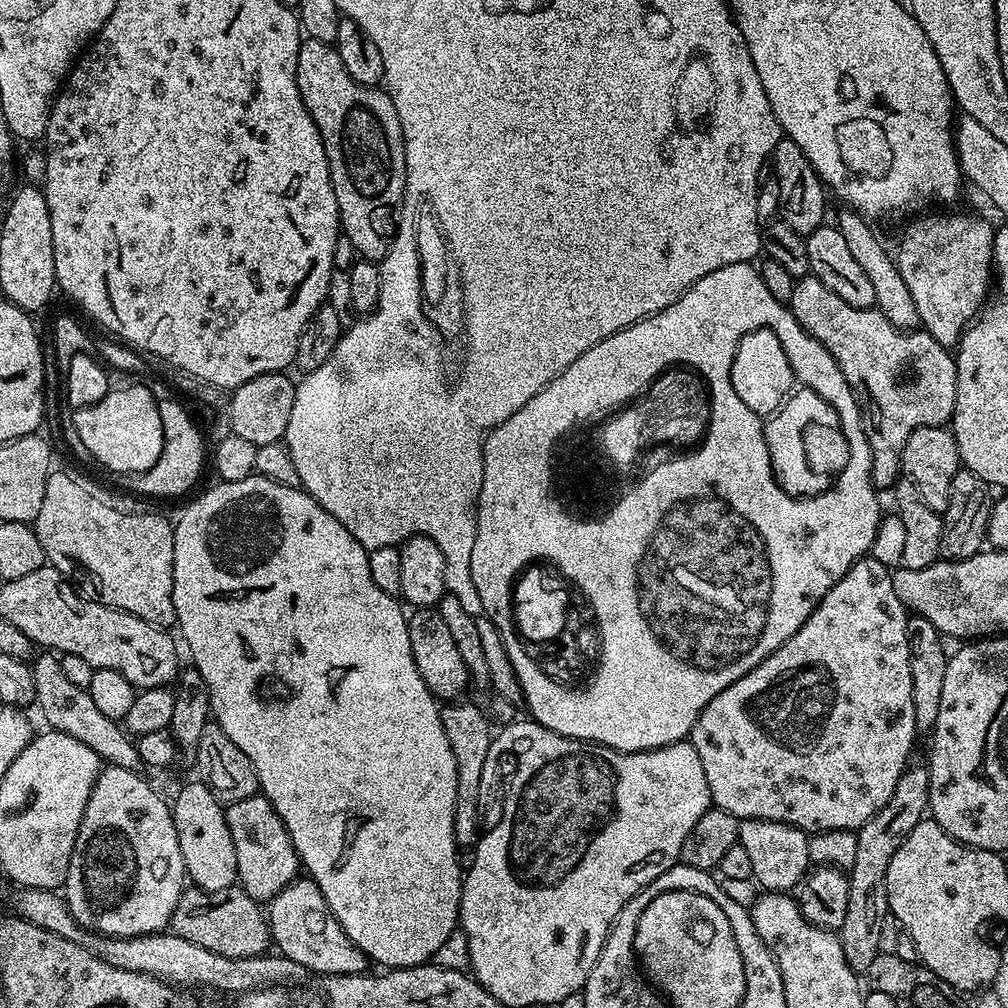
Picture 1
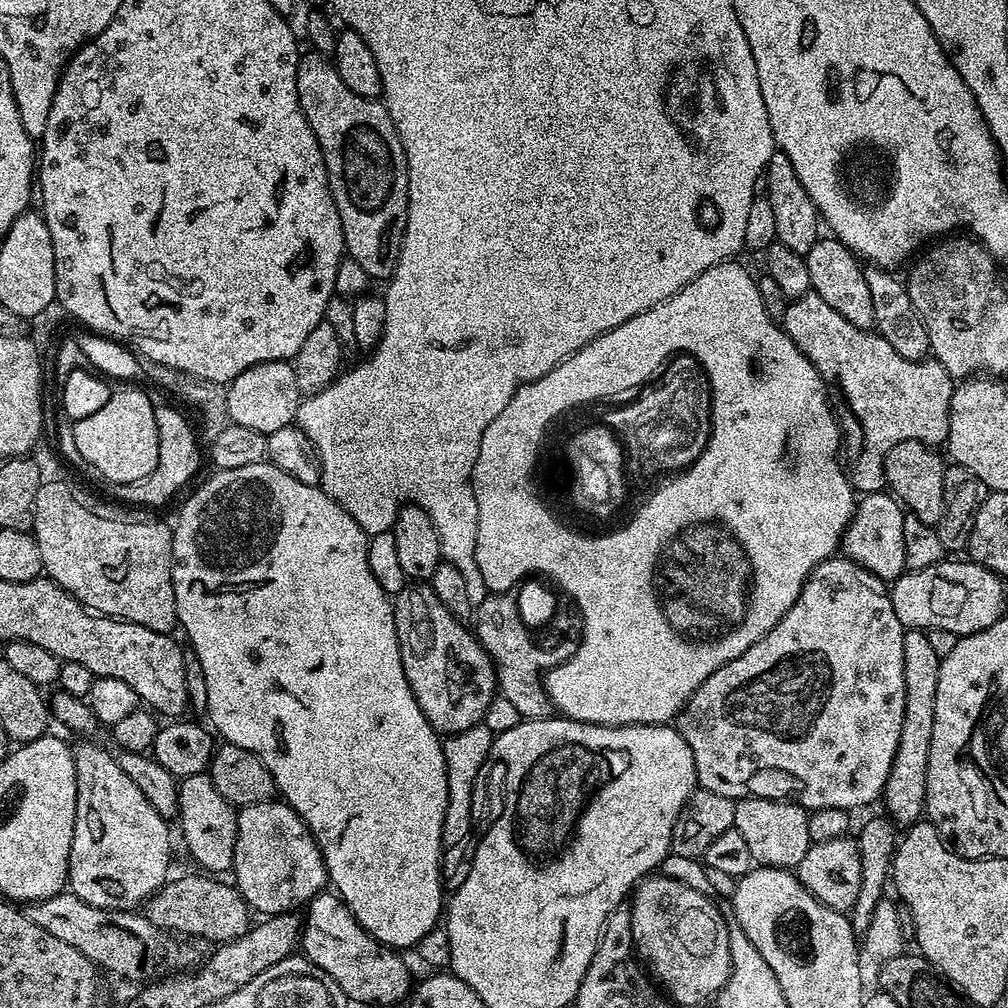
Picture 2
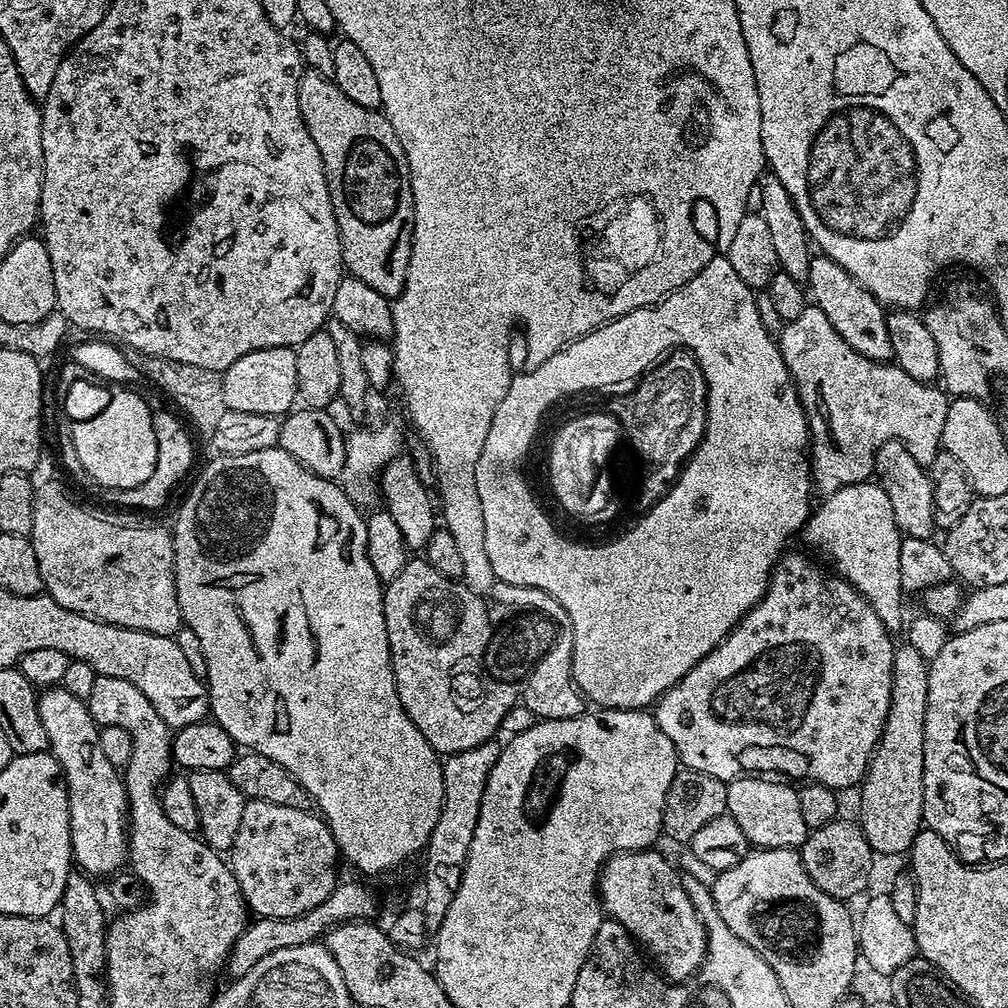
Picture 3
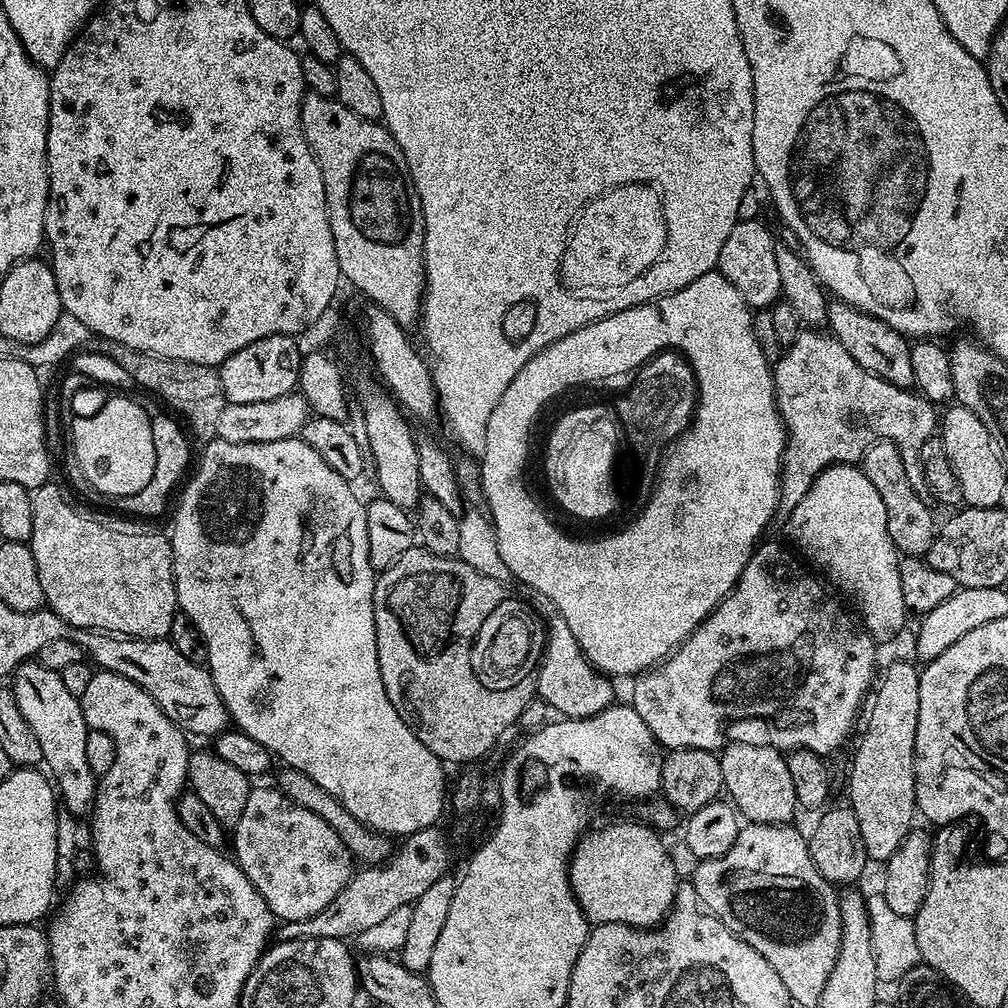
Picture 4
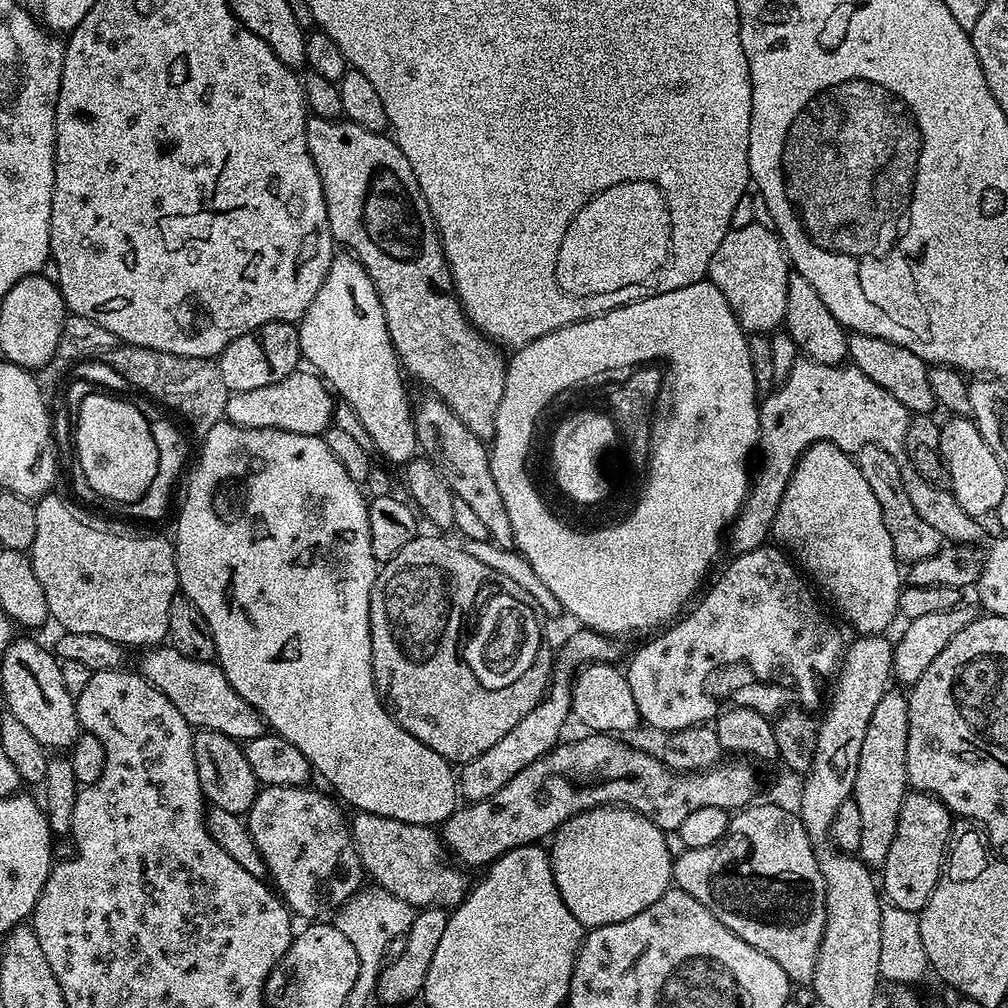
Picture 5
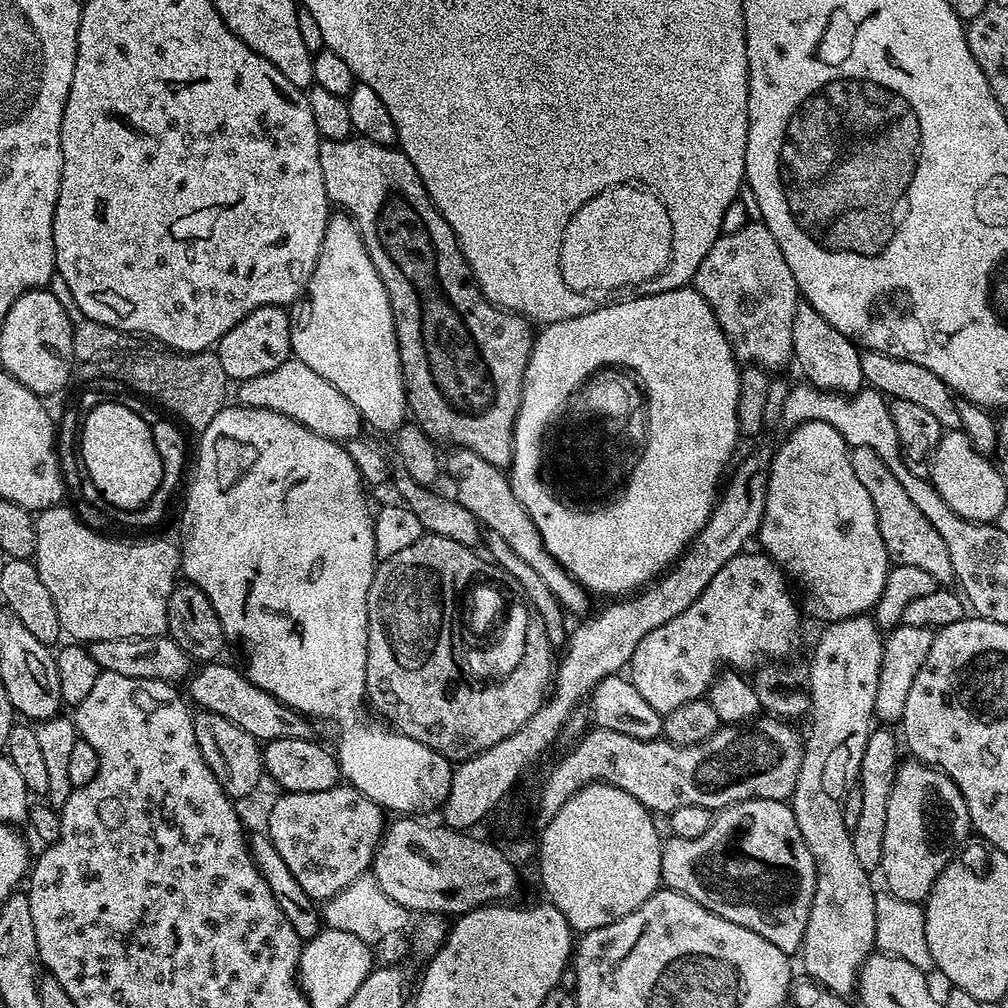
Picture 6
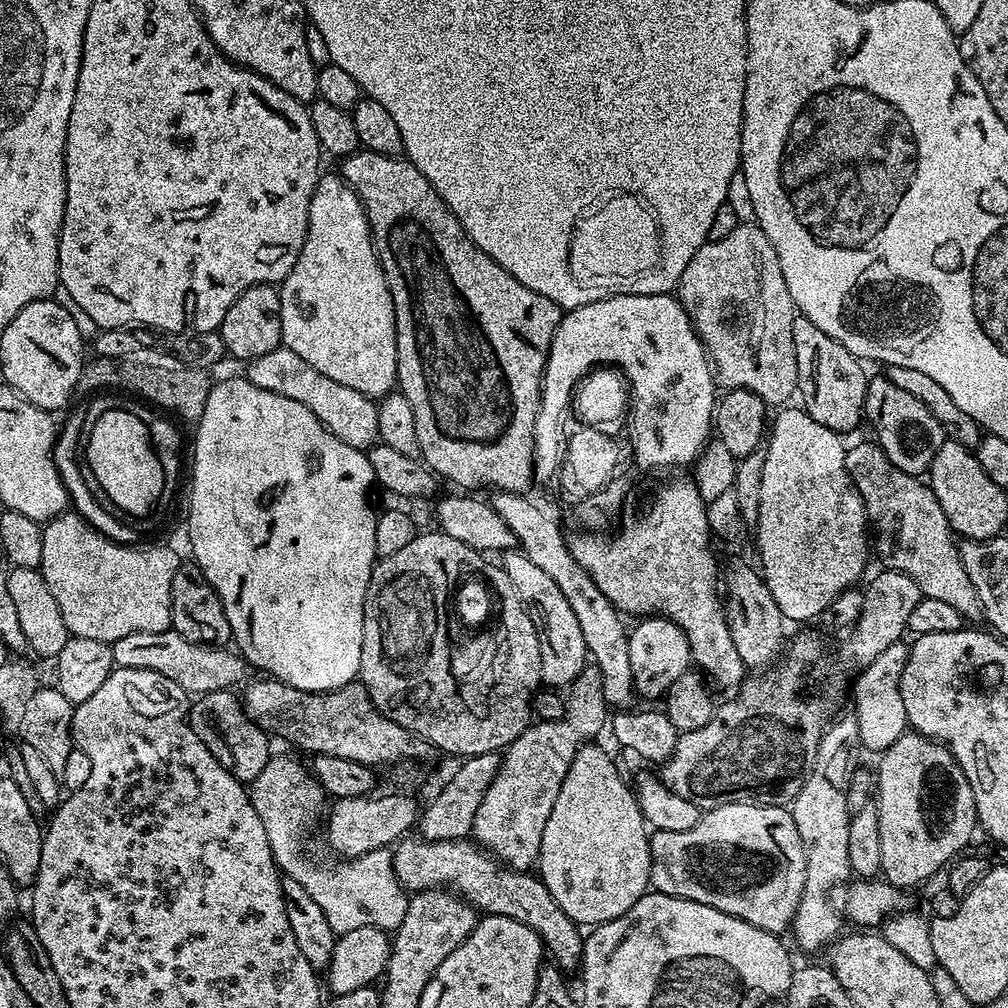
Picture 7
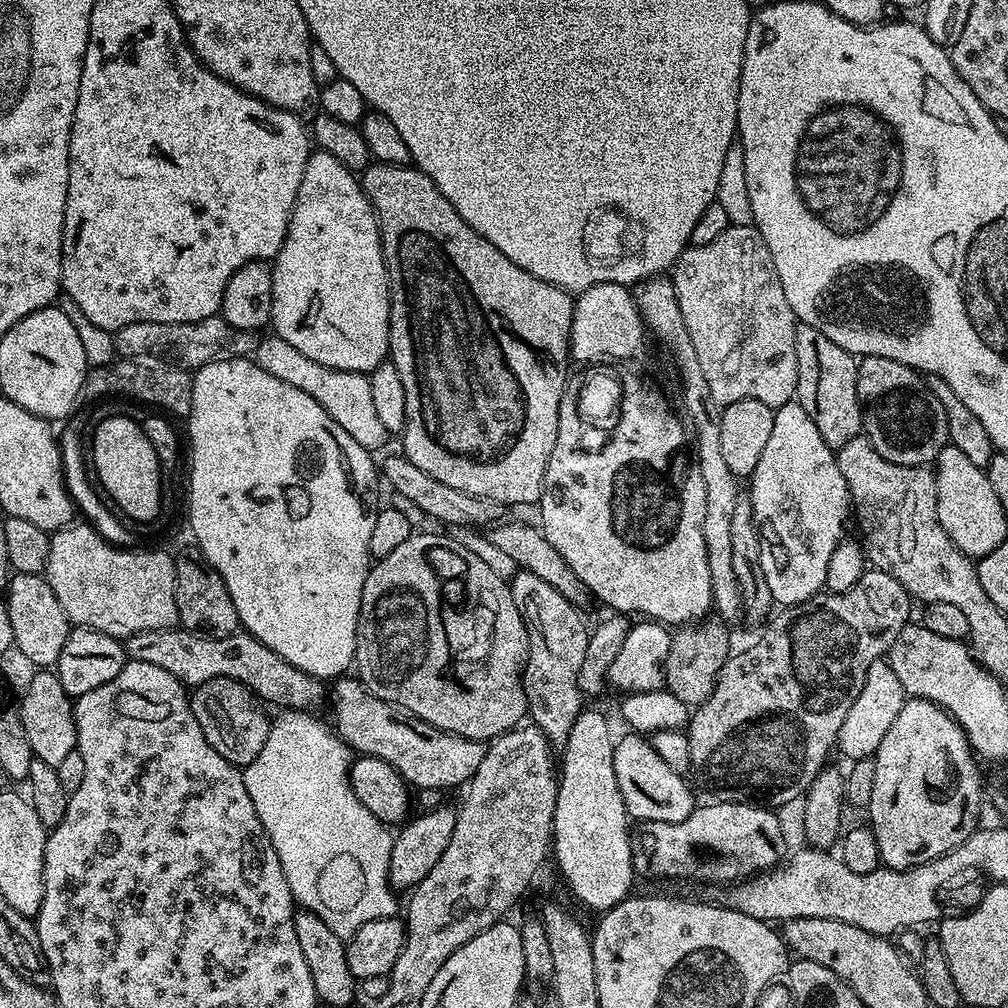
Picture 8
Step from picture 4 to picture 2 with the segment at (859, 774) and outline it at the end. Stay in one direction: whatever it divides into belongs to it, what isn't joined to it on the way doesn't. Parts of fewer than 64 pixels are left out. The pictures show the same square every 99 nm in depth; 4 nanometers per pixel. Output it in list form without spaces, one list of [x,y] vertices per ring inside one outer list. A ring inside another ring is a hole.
[[[908,630],[904,634],[904,677],[908,685],[906,706],[902,714],[902,738],[898,738],[898,750],[890,766],[882,797],[883,811],[893,824],[911,826],[921,819],[926,798],[926,766],[930,762],[930,734],[934,734],[934,687],[931,685],[938,678],[940,669],[938,655],[927,642],[927,631]],[[921,680],[928,684],[919,688],[916,683]],[[904,824],[904,825],[903,825]]]

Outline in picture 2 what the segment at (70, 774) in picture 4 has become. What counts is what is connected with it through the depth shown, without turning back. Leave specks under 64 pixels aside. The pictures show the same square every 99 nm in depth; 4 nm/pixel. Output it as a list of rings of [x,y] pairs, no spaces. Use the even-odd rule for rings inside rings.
[[[96,742],[80,743],[84,744],[72,748],[76,771],[76,817],[74,842],[70,842],[67,887],[82,898],[82,902],[95,908],[131,912],[139,909],[169,879],[168,867],[172,864],[172,836],[168,833],[170,824],[160,817],[150,802],[146,802],[146,794],[142,794],[142,790],[126,778],[113,753],[92,744]]]

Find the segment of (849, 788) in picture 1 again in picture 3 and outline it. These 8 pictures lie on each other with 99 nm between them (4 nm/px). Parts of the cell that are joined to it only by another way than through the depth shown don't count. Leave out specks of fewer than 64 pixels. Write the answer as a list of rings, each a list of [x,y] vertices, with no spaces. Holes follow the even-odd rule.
[[[791,552],[781,555],[776,561],[776,566],[768,577],[768,588],[764,592],[764,597],[732,627],[732,633],[719,646],[712,648],[679,682],[660,695],[659,700],[654,704],[654,715],[662,734],[666,734],[670,742],[674,742],[679,763],[690,770],[698,770],[702,774],[710,774],[714,778],[727,782],[741,775],[740,759],[743,758],[744,752],[750,751],[751,748],[781,748],[782,751],[788,752],[784,756],[785,774],[783,775],[785,777],[805,776],[803,778],[805,781],[824,784],[827,788],[843,790],[843,788],[853,787],[852,789],[855,789],[864,779],[864,771],[868,769],[872,752],[880,741],[886,714],[890,710],[894,636],[888,631],[882,618],[878,618],[874,606],[856,591],[853,584],[831,571],[823,572],[818,565],[811,564],[806,557]]]

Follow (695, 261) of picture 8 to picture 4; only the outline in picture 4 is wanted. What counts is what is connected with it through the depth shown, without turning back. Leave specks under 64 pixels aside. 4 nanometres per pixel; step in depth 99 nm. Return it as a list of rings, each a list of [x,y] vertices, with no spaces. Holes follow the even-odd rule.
[[[747,218],[737,220],[734,230],[730,230],[726,243],[722,245],[718,270],[727,280],[734,282],[734,290],[742,294],[744,301],[753,310],[767,309],[781,299],[777,247],[778,241],[762,221]]]

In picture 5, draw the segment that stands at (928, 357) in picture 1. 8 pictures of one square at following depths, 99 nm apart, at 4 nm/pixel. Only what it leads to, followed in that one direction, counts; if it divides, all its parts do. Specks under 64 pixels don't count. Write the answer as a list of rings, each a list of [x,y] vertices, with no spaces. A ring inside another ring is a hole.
[[[807,358],[798,359],[790,376],[786,378],[786,382],[782,382],[775,390],[767,393],[760,404],[760,443],[758,445],[760,465],[757,468],[755,465],[750,476],[748,497],[744,499],[740,513],[730,525],[730,531],[726,536],[727,547],[729,544],[734,550],[733,553],[739,554],[755,548],[763,548],[769,543],[774,518],[778,514],[778,502],[794,474],[796,463],[811,444],[817,444],[823,440],[838,446],[849,454],[859,452],[860,448],[867,444],[873,444],[886,450],[886,454],[890,454],[890,458],[894,458],[895,464],[898,465],[898,470],[902,474],[902,482],[906,486],[906,494],[910,494],[910,502],[914,506],[914,510],[918,510],[918,515],[929,526],[934,526],[934,530],[938,530],[938,534],[945,541],[965,546],[975,545],[975,540],[980,540],[984,536],[984,528],[980,525],[983,523],[977,517],[968,516],[966,510],[962,510],[962,506],[958,506],[951,490],[939,484],[926,482],[922,478],[922,474],[918,474],[918,470],[914,470],[914,462],[910,462],[904,449],[909,419],[908,408],[902,406],[902,402],[898,402],[898,398],[894,398],[894,394],[886,394],[886,390],[882,390],[882,386],[878,386],[878,382],[870,382],[870,378],[866,378],[866,374],[862,374],[862,370],[844,364],[823,364]]]

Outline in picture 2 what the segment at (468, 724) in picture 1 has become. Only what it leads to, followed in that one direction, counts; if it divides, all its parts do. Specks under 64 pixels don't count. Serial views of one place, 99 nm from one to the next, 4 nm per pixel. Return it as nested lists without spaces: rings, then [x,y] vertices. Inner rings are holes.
[[[487,723],[475,724],[461,732],[453,732],[443,741],[444,757],[446,758],[446,818],[442,822],[442,842],[445,849],[456,848],[472,832],[472,807],[476,804],[476,783],[480,780],[480,771],[484,763],[489,763],[492,755],[494,732],[487,728]]]

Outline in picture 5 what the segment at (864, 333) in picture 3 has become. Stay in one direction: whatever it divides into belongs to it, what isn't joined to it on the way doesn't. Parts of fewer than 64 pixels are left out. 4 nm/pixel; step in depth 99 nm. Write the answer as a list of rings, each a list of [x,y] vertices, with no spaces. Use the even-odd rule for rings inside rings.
[[[853,332],[848,337],[848,360],[851,367],[862,370],[862,374],[866,374],[870,382],[878,382],[878,386],[882,386],[886,394],[894,394],[894,398],[898,398],[898,402],[902,402],[902,406],[906,406],[909,413],[932,414],[937,411],[934,390],[930,390],[929,365],[922,358],[918,358],[918,354],[910,354],[906,346],[886,342],[886,338],[874,338],[861,332]]]

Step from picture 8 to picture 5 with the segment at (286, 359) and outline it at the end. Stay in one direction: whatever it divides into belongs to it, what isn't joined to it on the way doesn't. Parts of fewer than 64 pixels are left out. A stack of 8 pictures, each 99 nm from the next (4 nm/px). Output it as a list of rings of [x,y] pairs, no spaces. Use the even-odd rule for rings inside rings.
[[[304,371],[291,372],[282,378],[282,382],[258,386],[258,390],[231,393],[224,411],[227,423],[237,424],[239,428],[280,428],[284,432],[307,436],[320,436],[327,432],[334,420],[333,393],[319,375]]]

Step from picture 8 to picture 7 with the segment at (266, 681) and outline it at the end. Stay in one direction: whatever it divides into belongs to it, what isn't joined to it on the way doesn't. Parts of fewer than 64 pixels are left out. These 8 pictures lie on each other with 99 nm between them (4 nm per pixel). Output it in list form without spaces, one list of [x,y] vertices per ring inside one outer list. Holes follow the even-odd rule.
[[[135,632],[126,634],[126,638],[118,638],[110,646],[112,650],[112,663],[116,668],[133,668],[134,670],[154,670],[184,688],[188,694],[203,694],[206,692],[223,692],[225,690],[235,689],[235,684],[243,685],[249,679],[250,665],[239,651],[231,650],[224,646],[209,646],[207,644],[195,644],[186,642],[182,634],[173,632]]]

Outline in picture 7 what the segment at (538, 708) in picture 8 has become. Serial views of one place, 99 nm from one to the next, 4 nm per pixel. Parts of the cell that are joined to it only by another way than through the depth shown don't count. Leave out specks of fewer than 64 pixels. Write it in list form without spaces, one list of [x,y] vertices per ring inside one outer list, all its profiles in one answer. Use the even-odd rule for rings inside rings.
[[[510,550],[503,555],[502,565],[507,577],[520,595],[520,601],[528,610],[528,616],[536,627],[540,643],[540,678],[545,685],[563,689],[571,685],[589,659],[586,638],[582,638],[582,626],[578,626],[578,618],[574,618],[574,610],[570,610],[570,602],[566,602],[566,594],[558,590],[558,582],[550,578],[544,570],[539,569],[521,551]]]

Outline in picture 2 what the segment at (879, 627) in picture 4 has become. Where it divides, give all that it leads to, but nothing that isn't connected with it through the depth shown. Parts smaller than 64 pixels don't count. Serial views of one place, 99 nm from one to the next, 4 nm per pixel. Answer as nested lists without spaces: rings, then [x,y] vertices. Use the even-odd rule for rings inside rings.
[[[887,491],[869,492],[857,503],[848,529],[844,531],[842,552],[847,559],[860,564],[879,580],[891,582],[906,570],[906,546],[902,542],[902,526],[906,512],[899,500]]]

